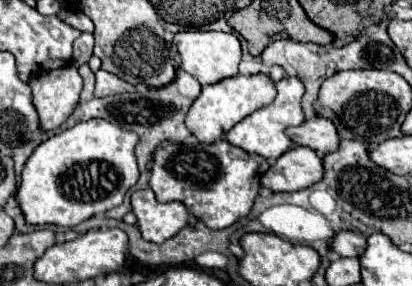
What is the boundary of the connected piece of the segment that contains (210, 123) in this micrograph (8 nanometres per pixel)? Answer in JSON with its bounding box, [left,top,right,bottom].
[185,74,275,144]

